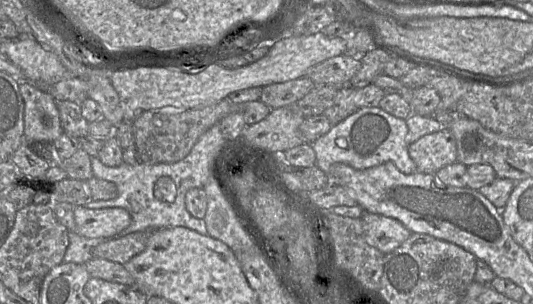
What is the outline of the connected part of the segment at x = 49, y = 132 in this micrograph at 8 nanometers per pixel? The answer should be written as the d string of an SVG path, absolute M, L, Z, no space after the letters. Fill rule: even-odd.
M28 80L19 82L19 90L24 101L25 142L53 142L59 138L64 131L55 98Z

